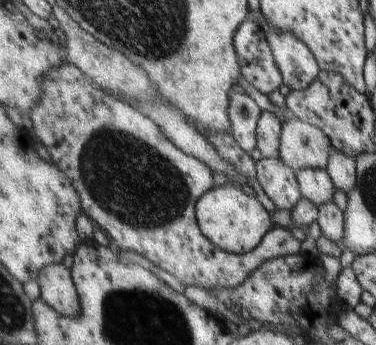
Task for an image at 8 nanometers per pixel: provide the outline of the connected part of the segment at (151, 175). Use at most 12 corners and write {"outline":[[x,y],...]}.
{"outline":[[50,72],[30,134],[120,250],[236,288],[301,252],[203,235],[211,166],[98,86]]}

